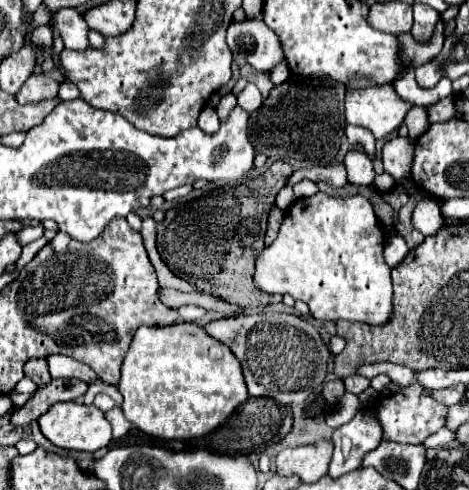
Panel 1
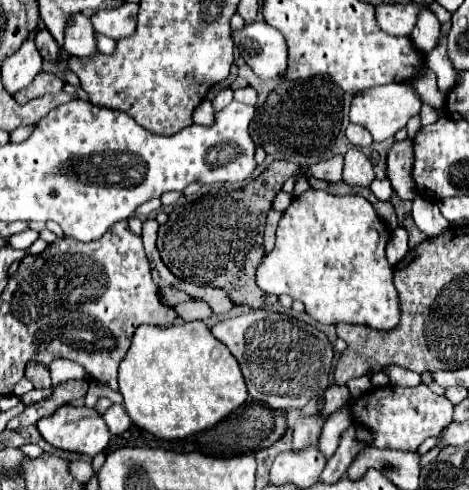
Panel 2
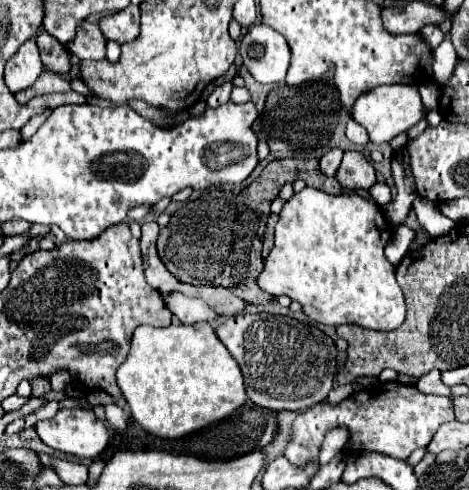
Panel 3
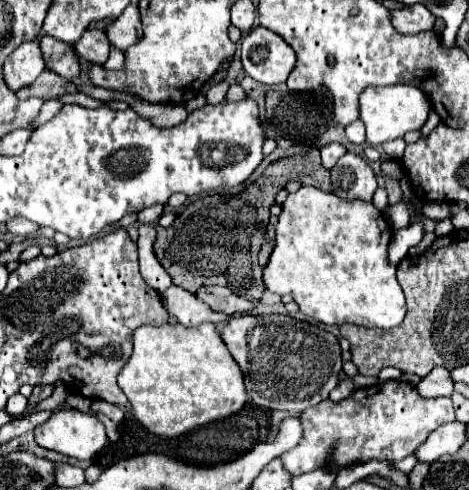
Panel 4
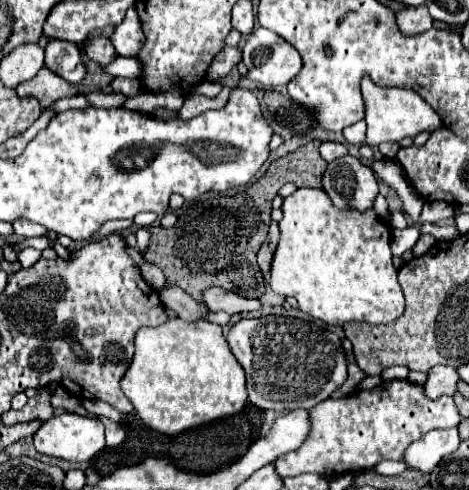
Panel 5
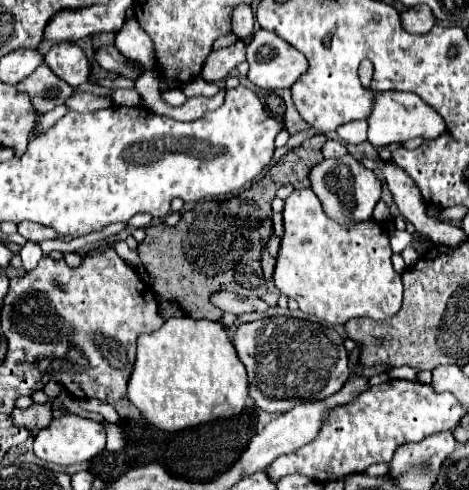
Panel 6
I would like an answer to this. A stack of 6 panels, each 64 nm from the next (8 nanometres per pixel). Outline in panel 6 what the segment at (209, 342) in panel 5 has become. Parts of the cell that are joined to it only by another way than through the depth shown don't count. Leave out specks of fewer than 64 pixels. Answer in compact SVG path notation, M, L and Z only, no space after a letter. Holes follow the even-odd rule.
M190 316L168 318L164 326L152 334L138 338L138 356L128 382L128 400L142 412L142 416L164 432L180 432L210 420L240 415L248 400L248 376L244 364L236 356L224 326L212 320L194 320Z

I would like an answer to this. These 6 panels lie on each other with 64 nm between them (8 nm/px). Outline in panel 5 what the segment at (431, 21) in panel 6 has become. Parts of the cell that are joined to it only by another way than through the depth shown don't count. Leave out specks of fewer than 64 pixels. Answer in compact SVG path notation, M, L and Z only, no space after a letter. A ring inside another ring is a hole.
M416 6L416 8L404 8L402 12L396 14L398 18L398 26L402 30L402 34L422 34L426 30L432 28L432 16L428 14L428 8L424 6Z

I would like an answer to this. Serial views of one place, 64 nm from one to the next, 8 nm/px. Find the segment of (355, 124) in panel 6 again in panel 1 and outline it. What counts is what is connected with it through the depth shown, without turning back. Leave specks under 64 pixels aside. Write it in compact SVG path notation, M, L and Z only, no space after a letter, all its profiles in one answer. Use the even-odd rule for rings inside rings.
M348 126L346 128L346 136L348 136L348 142L354 146L354 148L360 148L364 150L366 154L374 156L374 136L372 132L364 130L364 128L356 128L356 126Z

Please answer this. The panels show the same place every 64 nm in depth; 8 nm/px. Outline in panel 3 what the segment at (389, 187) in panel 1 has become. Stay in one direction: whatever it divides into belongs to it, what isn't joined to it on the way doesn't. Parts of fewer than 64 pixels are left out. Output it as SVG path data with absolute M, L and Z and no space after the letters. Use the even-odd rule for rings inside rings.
M374 184L374 188L370 188L370 196L374 198L374 202L378 204L378 206L386 206L390 200L392 200L392 196L390 196L390 188L386 186L386 184Z

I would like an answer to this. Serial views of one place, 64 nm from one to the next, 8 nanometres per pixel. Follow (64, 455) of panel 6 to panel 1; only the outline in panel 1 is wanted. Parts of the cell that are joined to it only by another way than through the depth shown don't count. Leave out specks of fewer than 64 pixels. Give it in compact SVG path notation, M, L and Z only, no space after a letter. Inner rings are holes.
M64 402L64 404L54 404L44 416L38 420L42 434L60 448L66 450L84 450L84 452L96 452L104 446L110 444L112 440L112 428L110 422L106 420L104 412L100 412L96 406L86 406L78 402Z

